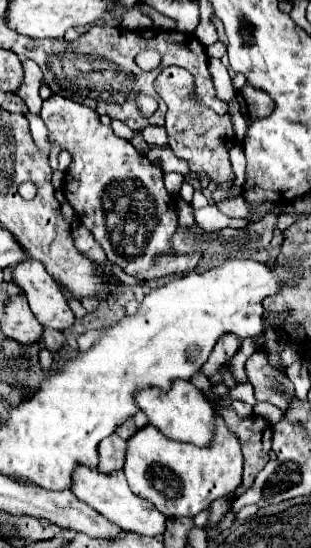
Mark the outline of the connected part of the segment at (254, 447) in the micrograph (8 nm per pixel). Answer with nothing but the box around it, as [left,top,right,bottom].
[215,398,273,494]

